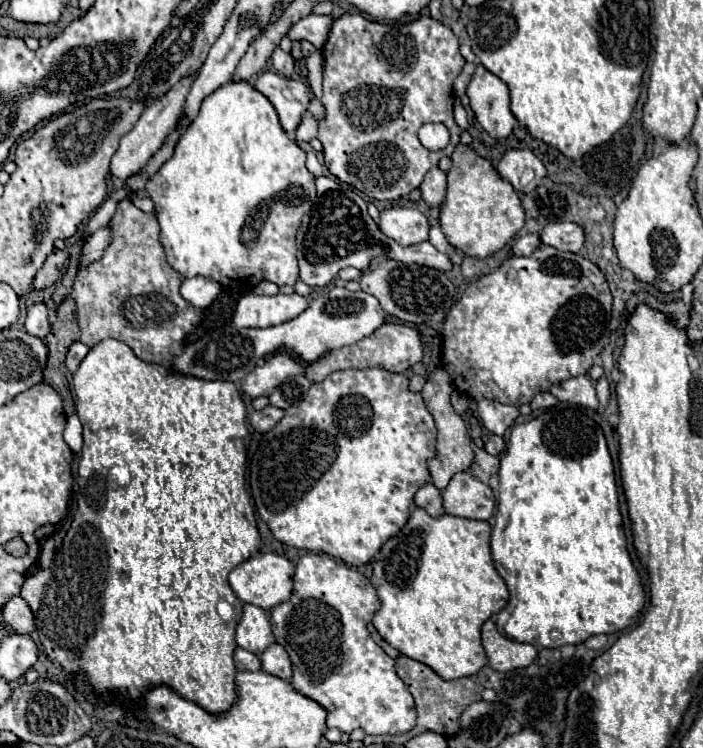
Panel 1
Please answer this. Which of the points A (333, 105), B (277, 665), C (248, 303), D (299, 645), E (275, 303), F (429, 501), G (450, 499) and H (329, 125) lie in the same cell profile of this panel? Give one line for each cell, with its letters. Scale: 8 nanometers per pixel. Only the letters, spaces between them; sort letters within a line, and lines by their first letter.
A H
B
C E
D
F
G

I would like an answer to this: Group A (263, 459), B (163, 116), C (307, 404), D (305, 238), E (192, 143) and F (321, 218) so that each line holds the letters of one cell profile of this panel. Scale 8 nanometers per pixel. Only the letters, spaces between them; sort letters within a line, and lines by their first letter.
A C
B
D F
E

